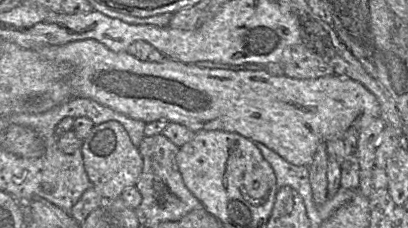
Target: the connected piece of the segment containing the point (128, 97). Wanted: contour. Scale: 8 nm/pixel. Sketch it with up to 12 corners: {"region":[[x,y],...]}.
{"region":[[94,39],[38,52],[72,97],[221,130],[297,166],[381,115],[346,76],[141,61]]}

